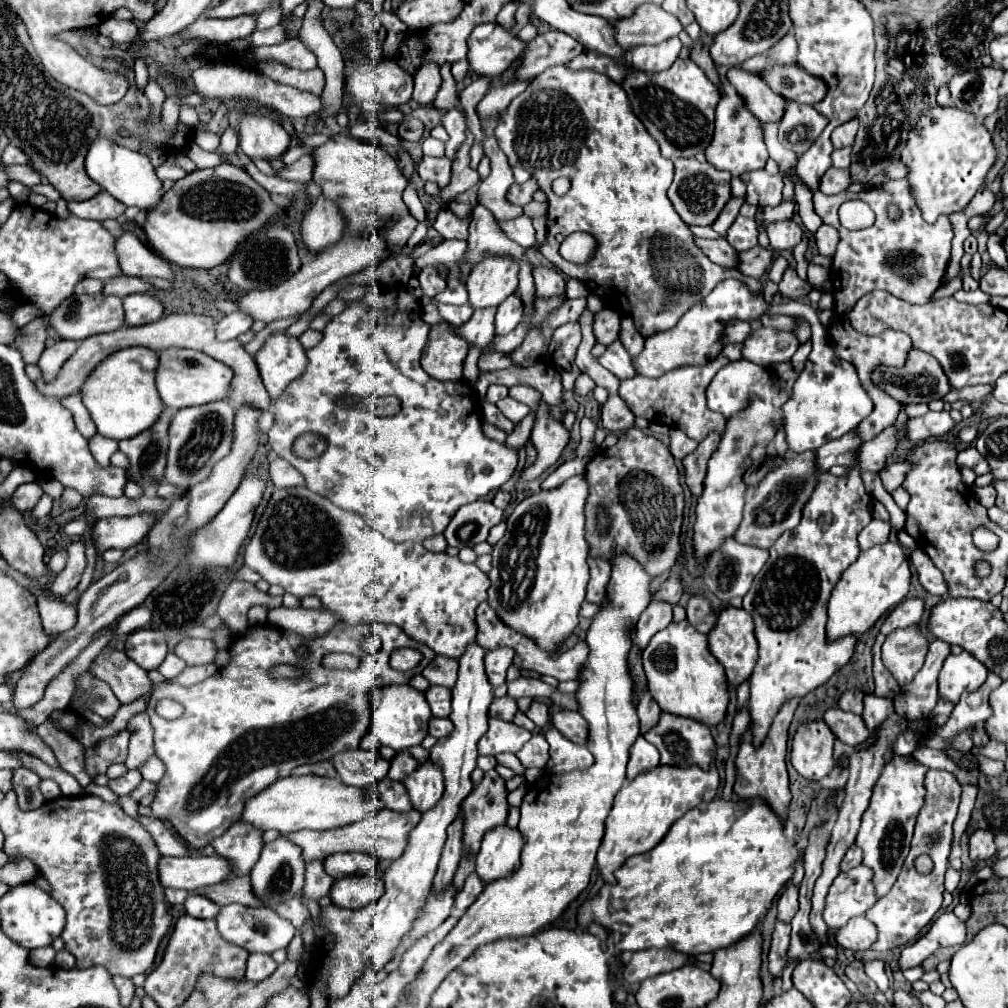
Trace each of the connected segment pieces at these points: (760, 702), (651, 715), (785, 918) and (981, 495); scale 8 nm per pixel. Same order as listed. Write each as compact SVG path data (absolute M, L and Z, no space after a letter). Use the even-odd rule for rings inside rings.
M850 468L848 478L832 476L830 472L822 474L820 484L816 486L812 498L804 506L802 520L792 532L784 532L774 546L770 548L770 558L754 578L748 594L744 596L744 610L754 618L756 624L756 640L760 646L760 658L750 678L750 716L754 726L754 742L756 746L764 740L772 718L780 710L780 706L794 698L806 696L814 688L822 686L834 672L838 672L854 654L854 646L858 636L848 634L848 638L838 638L836 642L828 642L826 636L826 620L828 620L828 598L834 590L840 574L856 562L860 554L858 534L868 522L872 498L866 494L864 484L860 480L860 470Z
M644 688L642 694L640 694L640 702L638 702L640 734L646 734L648 730L652 730L652 726L656 726L658 718L660 718L660 708L658 708L658 704L650 698L648 688Z
M788 886L778 900L778 920L784 924L790 924L796 910L798 910L798 888Z
M974 486L974 494L976 494L976 498L982 506L992 508L995 505L996 492L994 492L994 486L986 486L986 488L976 488Z

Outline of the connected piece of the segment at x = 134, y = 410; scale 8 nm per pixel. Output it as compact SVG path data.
M124 348L110 354L94 372L86 378L78 390L82 404L88 408L98 434L114 440L124 440L148 430L162 412L162 400L154 386L156 372L156 352L150 348Z

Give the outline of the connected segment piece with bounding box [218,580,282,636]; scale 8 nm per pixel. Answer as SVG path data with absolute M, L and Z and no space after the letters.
M232 580L230 586L226 588L224 596L220 598L218 604L218 616L230 626L232 634L242 634L246 630L246 612L250 606L266 606L266 608L276 608L282 604L280 596L270 596L264 592L258 592L254 584L250 582L240 582Z

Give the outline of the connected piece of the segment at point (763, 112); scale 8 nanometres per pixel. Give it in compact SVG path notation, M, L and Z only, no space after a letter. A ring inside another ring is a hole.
M732 68L730 72L730 82L736 82L738 92L744 96L748 110L752 114L756 114L756 118L760 118L762 122L780 122L780 118L784 116L784 98L780 98L778 94L772 94L772 90L768 90L768 86L764 86L762 78L756 78L740 68Z

